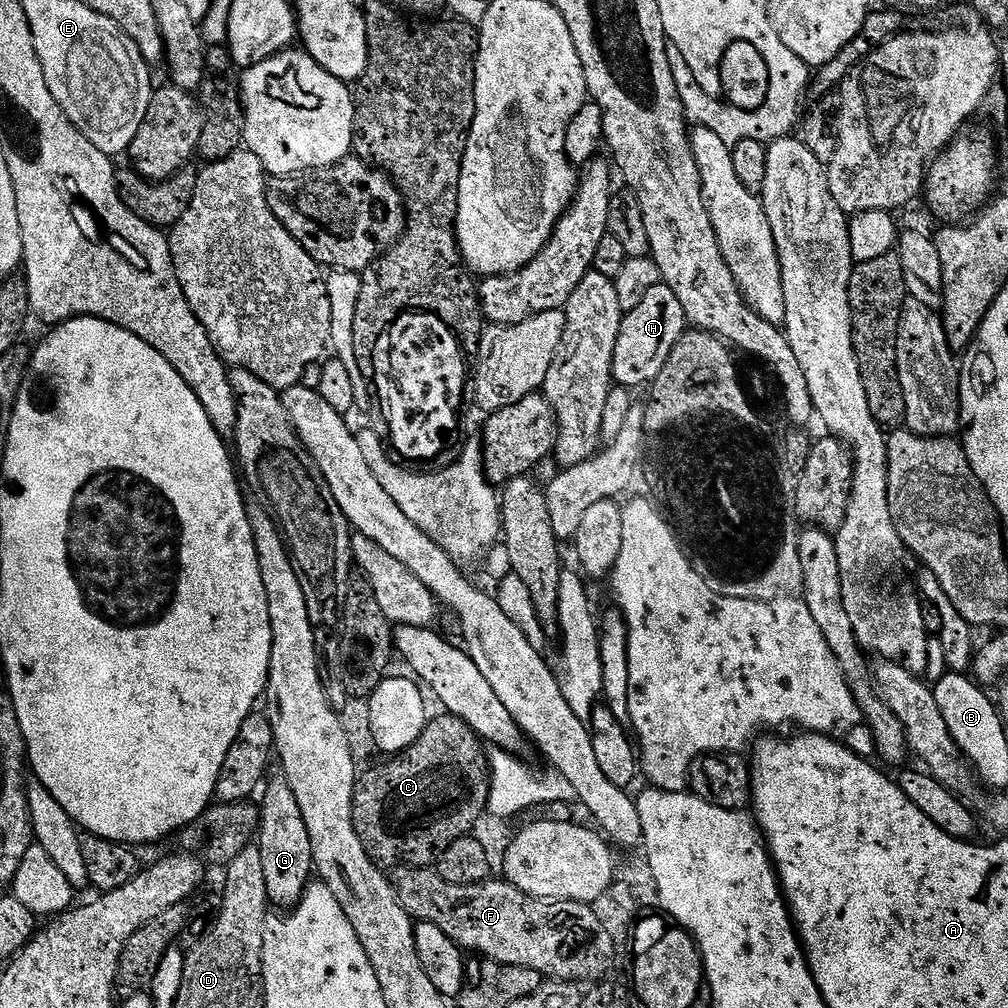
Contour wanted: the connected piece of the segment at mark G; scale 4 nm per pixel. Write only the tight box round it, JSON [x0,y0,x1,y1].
[258,774,313,910]

